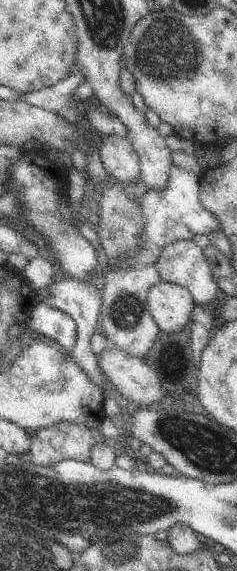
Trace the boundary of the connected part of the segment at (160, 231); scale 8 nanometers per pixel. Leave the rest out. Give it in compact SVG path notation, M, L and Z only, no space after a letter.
M170 166L168 182L162 192L148 188L142 198L138 200L139 206L144 214L144 250L132 258L132 264L136 267L146 266L157 262L162 248L170 242L180 239L192 239L196 234L210 234L220 231L220 222L214 218L214 214L202 206L199 197L200 173L192 173L177 167Z

